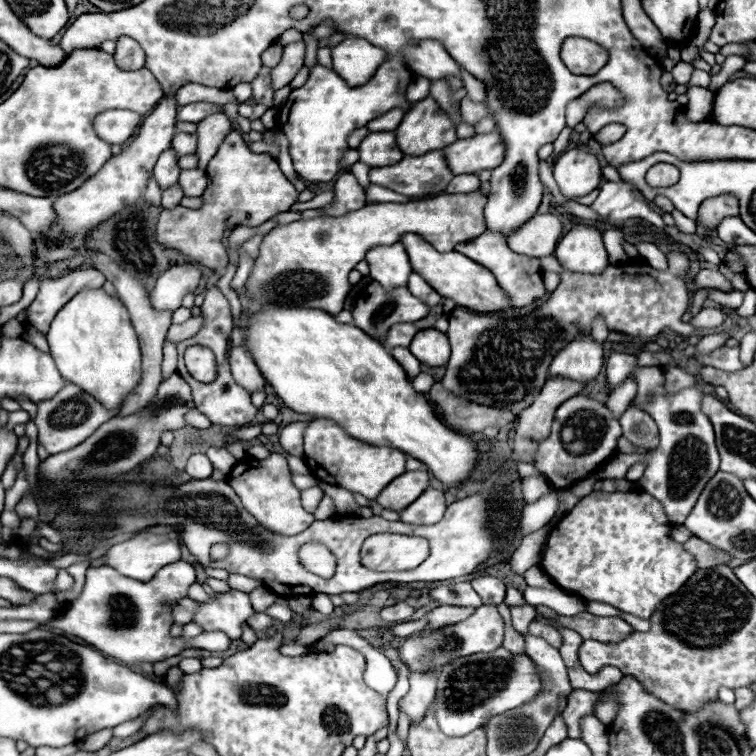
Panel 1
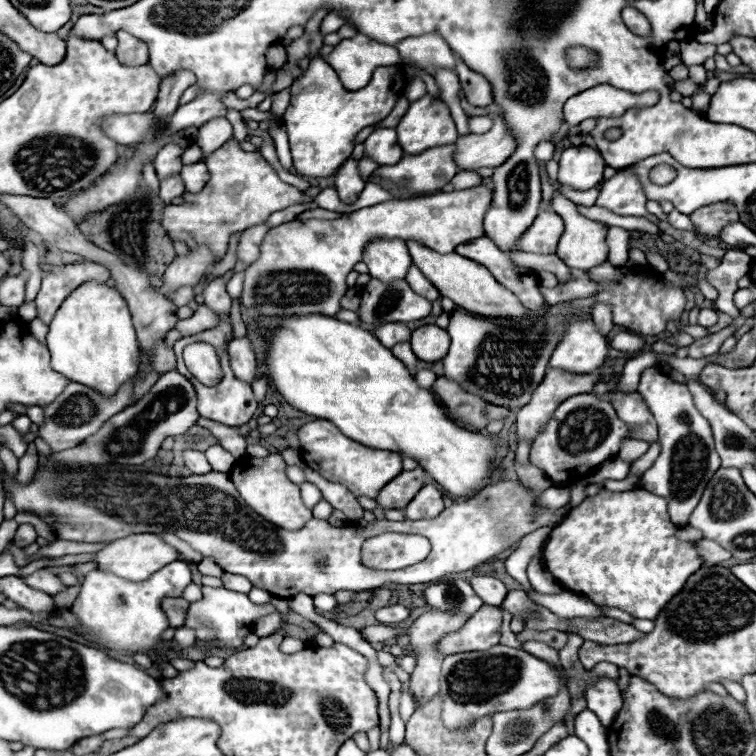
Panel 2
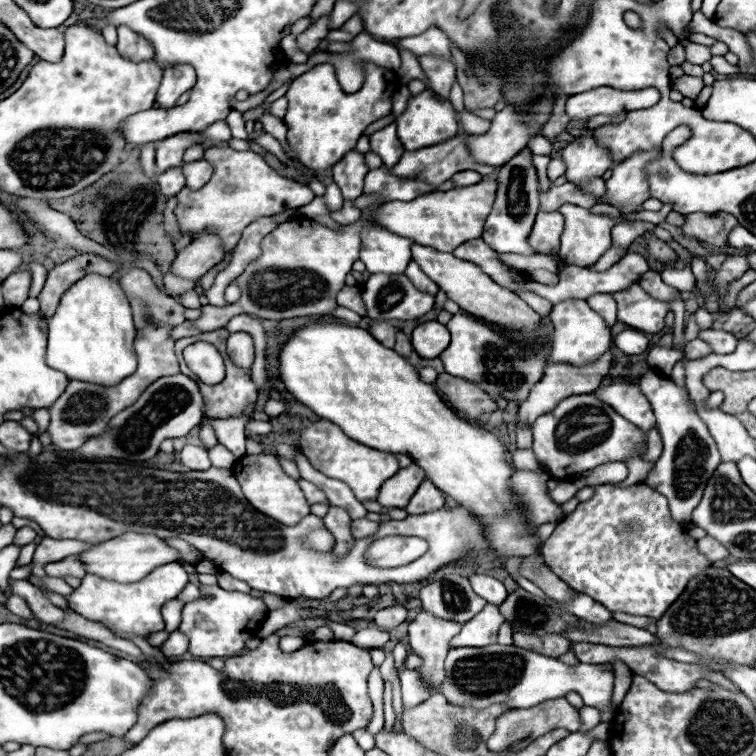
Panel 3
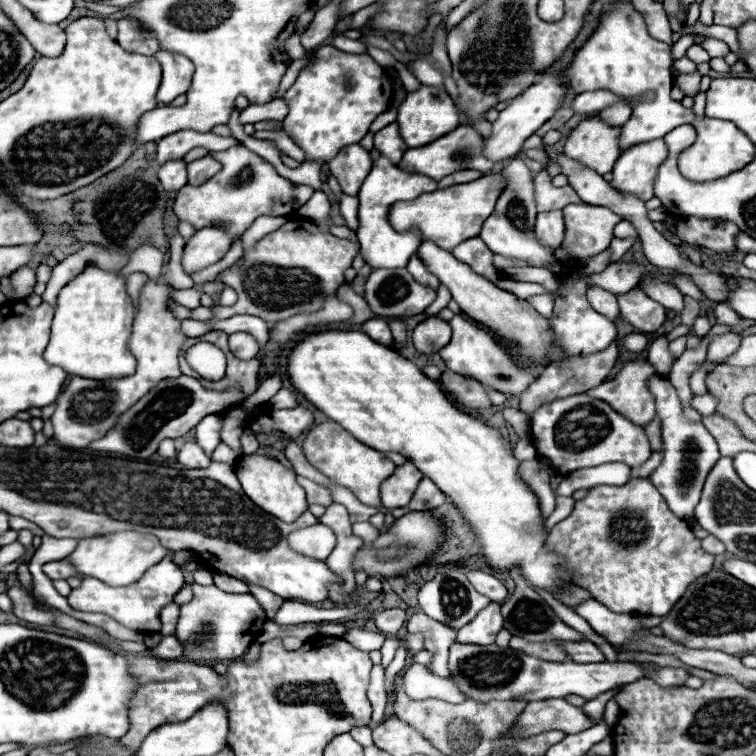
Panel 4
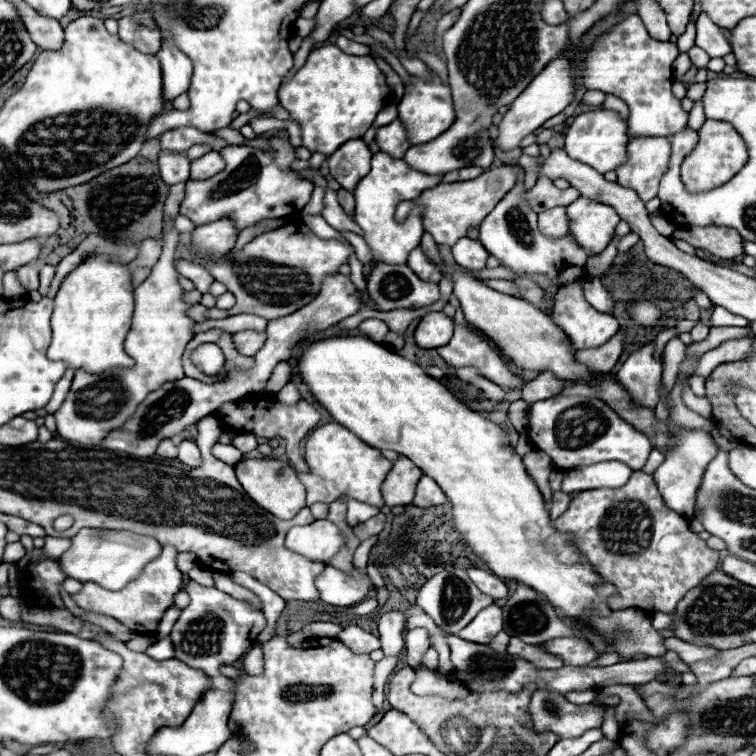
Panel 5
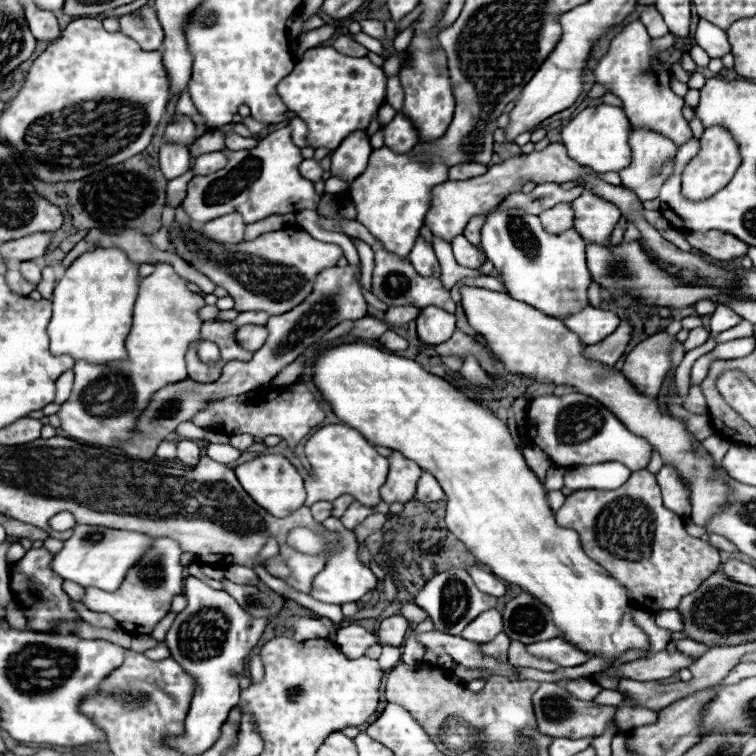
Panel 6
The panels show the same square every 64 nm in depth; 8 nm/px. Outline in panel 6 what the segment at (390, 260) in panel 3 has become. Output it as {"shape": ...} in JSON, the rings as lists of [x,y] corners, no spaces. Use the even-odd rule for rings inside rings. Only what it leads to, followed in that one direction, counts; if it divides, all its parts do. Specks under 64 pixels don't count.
{"shape":[[[386,146],[372,152],[368,168],[360,174],[352,186],[350,194],[356,204],[356,220],[364,224],[370,234],[398,258],[406,258],[420,236],[424,216],[430,208],[430,192],[434,186],[448,180],[448,168],[442,162],[424,166],[420,160],[410,158],[410,154],[394,154]]]}

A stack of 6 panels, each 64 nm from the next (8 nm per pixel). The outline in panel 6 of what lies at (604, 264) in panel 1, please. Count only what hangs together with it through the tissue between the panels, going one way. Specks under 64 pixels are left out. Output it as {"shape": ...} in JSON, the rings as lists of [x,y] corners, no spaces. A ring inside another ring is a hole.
{"shape":[[[586,190],[572,204],[574,230],[586,244],[604,244],[620,220],[620,210],[612,202]]]}

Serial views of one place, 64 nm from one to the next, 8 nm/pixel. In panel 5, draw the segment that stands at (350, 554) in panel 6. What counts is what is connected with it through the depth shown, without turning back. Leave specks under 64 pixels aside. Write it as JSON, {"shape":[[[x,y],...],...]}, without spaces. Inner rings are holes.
{"shape":[[[316,520],[310,526],[292,528],[286,536],[286,546],[302,556],[328,562],[344,544],[340,530],[328,520]],[[326,566],[322,576],[316,580],[316,586],[320,590],[320,600],[332,604],[332,606],[352,606],[360,602],[366,592],[372,588],[372,582],[368,574],[360,574],[356,568],[350,576]]]}

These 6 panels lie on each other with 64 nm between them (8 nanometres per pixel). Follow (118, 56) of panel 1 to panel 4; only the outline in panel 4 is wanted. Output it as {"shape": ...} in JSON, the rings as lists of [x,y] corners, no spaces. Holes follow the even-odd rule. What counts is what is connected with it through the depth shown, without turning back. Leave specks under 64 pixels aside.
{"shape":[[[118,20],[116,42],[126,50],[142,56],[154,56],[158,52],[158,42],[154,34],[142,30],[134,20]]]}

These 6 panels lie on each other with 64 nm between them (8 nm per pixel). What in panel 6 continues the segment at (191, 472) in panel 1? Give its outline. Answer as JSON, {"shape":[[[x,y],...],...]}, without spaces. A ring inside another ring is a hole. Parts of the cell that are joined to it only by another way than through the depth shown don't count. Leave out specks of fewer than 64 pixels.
{"shape":[[[180,440],[178,442],[178,460],[188,466],[196,466],[200,460],[200,446],[194,440]]]}

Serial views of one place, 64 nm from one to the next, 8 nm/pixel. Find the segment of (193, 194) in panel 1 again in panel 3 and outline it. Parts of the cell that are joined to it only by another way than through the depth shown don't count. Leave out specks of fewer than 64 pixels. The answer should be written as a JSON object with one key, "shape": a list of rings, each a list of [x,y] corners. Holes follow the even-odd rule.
{"shape":[[[198,160],[198,162],[184,164],[182,172],[186,176],[186,186],[190,190],[200,190],[200,186],[204,186],[212,176],[212,166],[206,160]]]}

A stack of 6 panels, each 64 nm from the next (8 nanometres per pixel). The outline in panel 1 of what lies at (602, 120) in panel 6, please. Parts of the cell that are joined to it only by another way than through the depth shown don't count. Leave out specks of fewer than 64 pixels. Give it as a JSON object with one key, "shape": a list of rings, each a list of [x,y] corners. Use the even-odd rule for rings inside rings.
{"shape":[[[566,150],[554,162],[554,180],[566,200],[580,198],[598,188],[600,176],[596,156],[586,150]]]}

